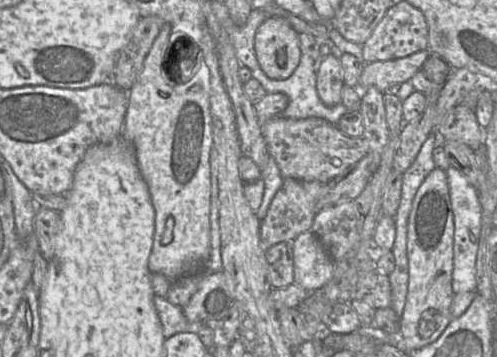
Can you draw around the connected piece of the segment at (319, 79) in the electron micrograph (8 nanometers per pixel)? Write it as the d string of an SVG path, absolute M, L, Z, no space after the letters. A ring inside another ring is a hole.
M327 55L316 72L316 89L320 100L326 106L341 103L343 85L340 60L334 55Z

